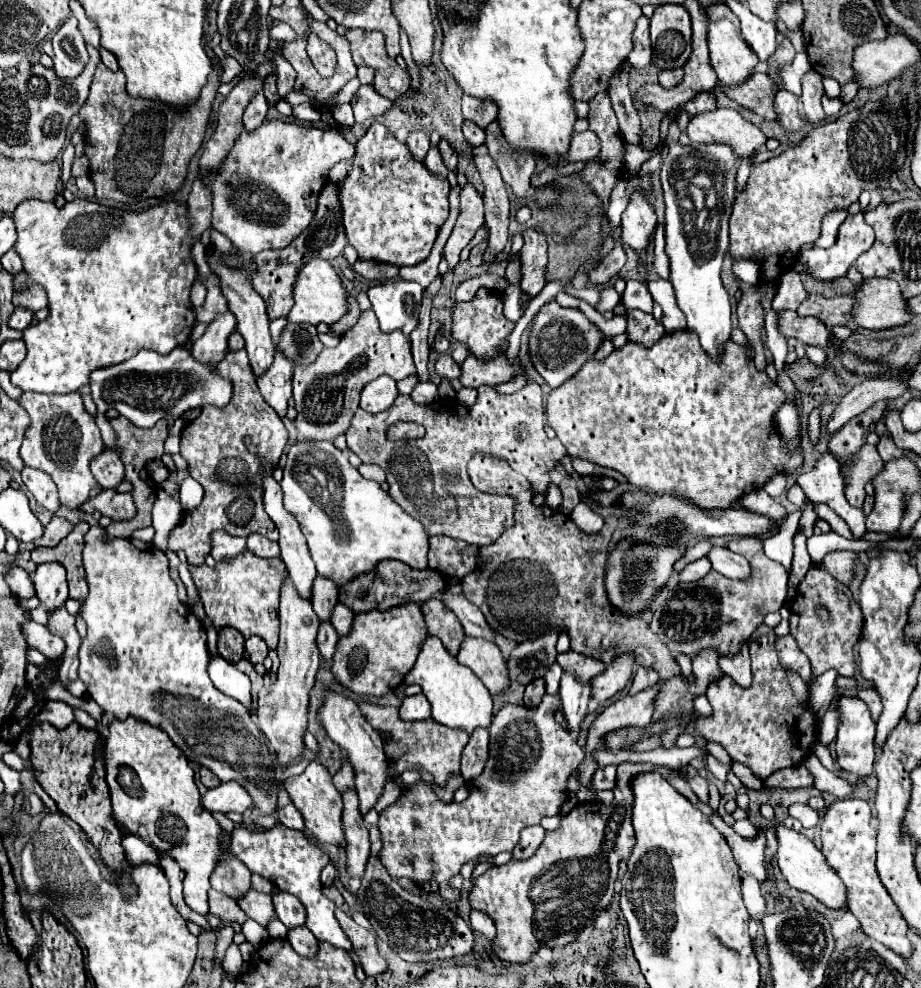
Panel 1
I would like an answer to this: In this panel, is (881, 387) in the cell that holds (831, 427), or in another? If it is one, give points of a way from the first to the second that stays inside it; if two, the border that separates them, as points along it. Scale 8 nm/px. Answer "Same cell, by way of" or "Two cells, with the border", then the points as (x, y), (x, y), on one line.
Same cell, by way of (854, 406)

